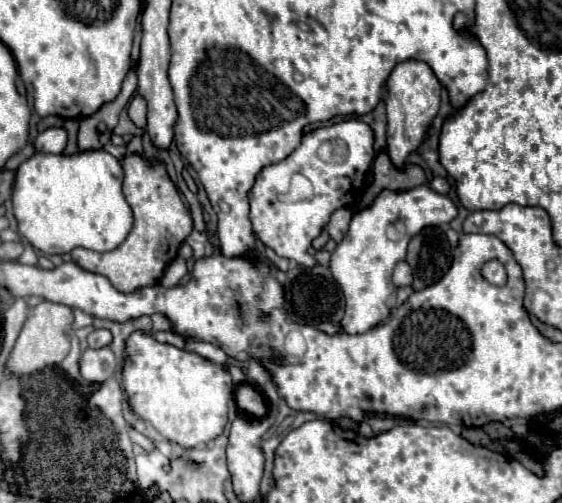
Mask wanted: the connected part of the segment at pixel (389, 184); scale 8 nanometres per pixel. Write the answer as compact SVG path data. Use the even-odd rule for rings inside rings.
M383 152L377 156L375 166L373 166L373 184L369 186L369 190L361 198L361 204L355 208L355 212L369 208L373 204L373 200L377 198L377 194L383 190L405 192L405 190L411 190L411 188L421 186L425 182L427 182L425 172L419 166L407 166L405 170L397 170L391 164L389 156Z

